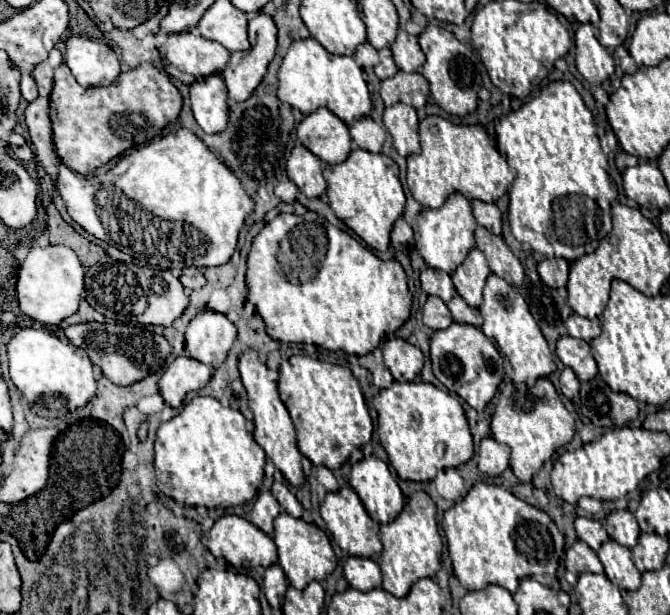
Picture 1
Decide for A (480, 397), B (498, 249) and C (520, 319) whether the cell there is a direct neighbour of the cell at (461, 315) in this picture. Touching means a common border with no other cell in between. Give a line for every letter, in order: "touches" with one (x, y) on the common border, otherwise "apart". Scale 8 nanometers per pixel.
A: touches (466, 324)
B: apart
C: touches (481, 316)

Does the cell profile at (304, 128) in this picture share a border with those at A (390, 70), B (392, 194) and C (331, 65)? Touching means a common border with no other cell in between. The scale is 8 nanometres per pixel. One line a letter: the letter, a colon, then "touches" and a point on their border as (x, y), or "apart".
A: apart
B: touches (340, 162)
C: touches (331, 112)

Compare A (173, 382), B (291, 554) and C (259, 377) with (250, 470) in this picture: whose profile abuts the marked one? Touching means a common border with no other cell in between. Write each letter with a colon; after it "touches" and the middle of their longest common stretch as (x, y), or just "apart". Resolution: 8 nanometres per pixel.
A: touches (187, 398)
B: apart
C: touches (257, 442)

